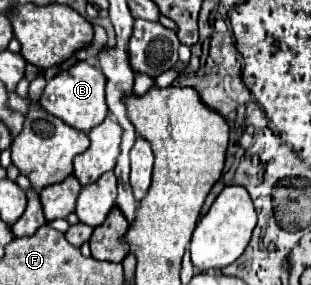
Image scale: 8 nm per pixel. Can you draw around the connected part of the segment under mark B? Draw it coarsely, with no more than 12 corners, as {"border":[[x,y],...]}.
{"border":[[86,61],[46,83],[40,105],[88,133],[108,115],[104,73]]}

